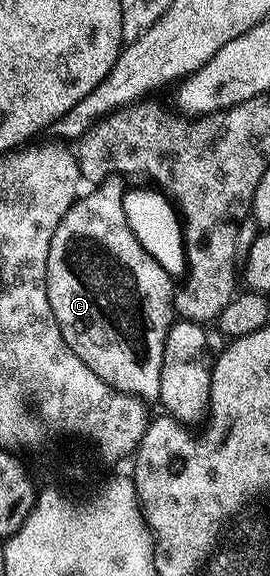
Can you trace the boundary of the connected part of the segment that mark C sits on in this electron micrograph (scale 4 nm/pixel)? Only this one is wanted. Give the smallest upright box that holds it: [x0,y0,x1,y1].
[46,175,176,403]

